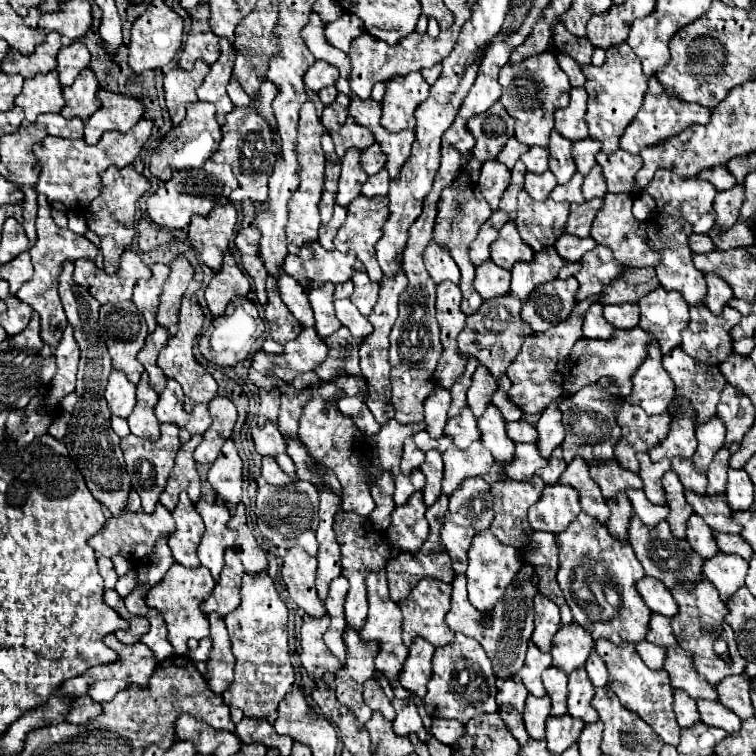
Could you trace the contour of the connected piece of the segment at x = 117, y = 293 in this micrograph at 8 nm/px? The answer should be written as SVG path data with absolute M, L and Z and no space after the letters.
M126 249L120 257L120 267L114 275L96 269L94 261L78 259L74 263L74 281L82 285L94 299L104 303L120 303L132 299L132 289L138 279L148 279L150 269L142 263L136 251Z

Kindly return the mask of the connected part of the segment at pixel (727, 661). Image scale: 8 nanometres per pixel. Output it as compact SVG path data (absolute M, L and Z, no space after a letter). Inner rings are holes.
M704 579L696 587L692 587L692 585L674 587L672 595L674 595L674 599L676 599L678 607L680 607L678 615L672 617L672 629L674 629L674 635L678 639L678 645L694 657L694 665L696 665L698 675L706 677L708 683L718 685L728 675L744 673L748 661L738 653L734 631L726 623L728 607L720 601L716 587L708 579ZM718 637L722 637L726 641L726 645L728 645L728 653L726 655L716 655L714 653L714 639L718 639Z

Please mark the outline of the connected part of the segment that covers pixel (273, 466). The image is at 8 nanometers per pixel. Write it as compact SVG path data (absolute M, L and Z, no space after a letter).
M268 455L262 459L262 477L264 477L266 483L270 483L270 485L286 485L286 483L292 481L292 477L286 475L286 473L278 467L278 463L276 463L274 459L270 459Z

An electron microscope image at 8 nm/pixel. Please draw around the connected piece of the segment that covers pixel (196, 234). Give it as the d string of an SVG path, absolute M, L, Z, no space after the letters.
M216 203L212 213L206 217L194 215L188 225L188 239L198 251L200 259L214 271L222 267L224 251L234 235L236 227L236 207L232 203Z

